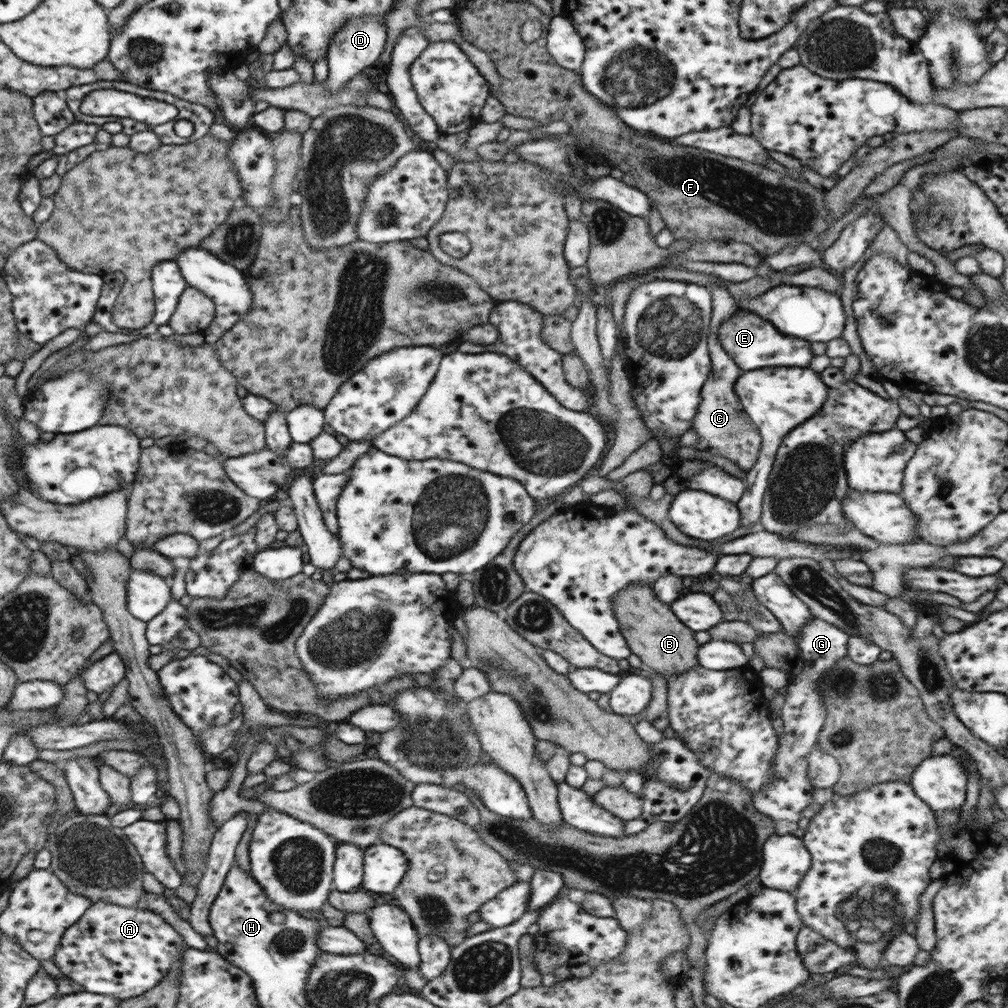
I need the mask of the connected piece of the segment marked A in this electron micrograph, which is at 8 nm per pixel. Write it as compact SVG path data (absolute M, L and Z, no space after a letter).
M110 902L92 903L76 925L66 929L54 963L74 984L94 994L126 1000L149 992L165 980L182 955L183 937L160 914Z

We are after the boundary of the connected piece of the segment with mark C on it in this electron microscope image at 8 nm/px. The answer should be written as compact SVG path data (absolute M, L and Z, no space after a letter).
M715 327L709 334L708 350L712 362L712 372L702 387L702 402L698 405L698 411L696 411L694 423L692 423L692 429L698 434L698 446L695 448L698 450L714 448L716 454L728 458L740 470L748 472L760 456L762 436L758 431L758 427L752 423L750 417L743 411L739 398L733 389L734 383L741 375L742 370L734 362L734 359L730 358L728 352L722 348Z

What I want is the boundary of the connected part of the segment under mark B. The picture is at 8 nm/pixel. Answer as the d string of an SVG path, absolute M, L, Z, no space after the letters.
M640 582L630 584L612 599L612 609L620 623L620 632L628 643L631 654L640 657L642 667L668 682L669 679L700 666L697 658L700 645L694 640L695 632L678 620L668 604L656 598L652 585Z

